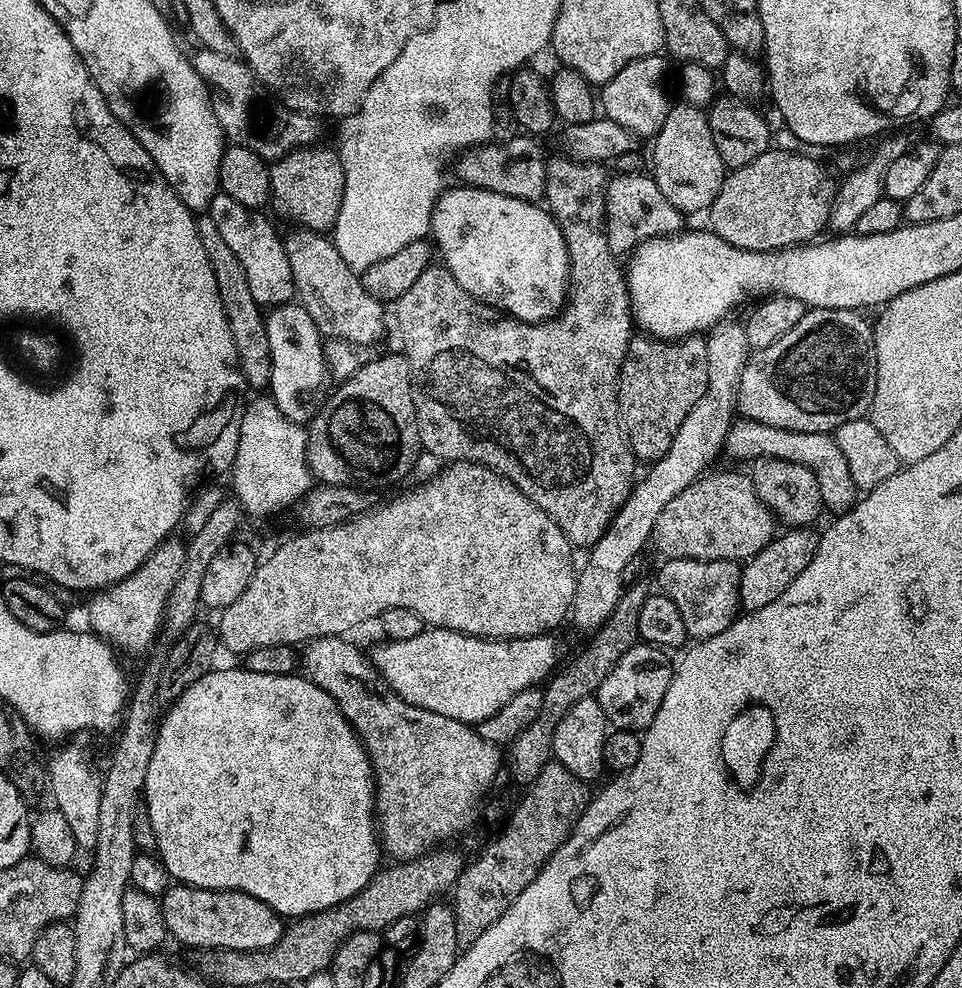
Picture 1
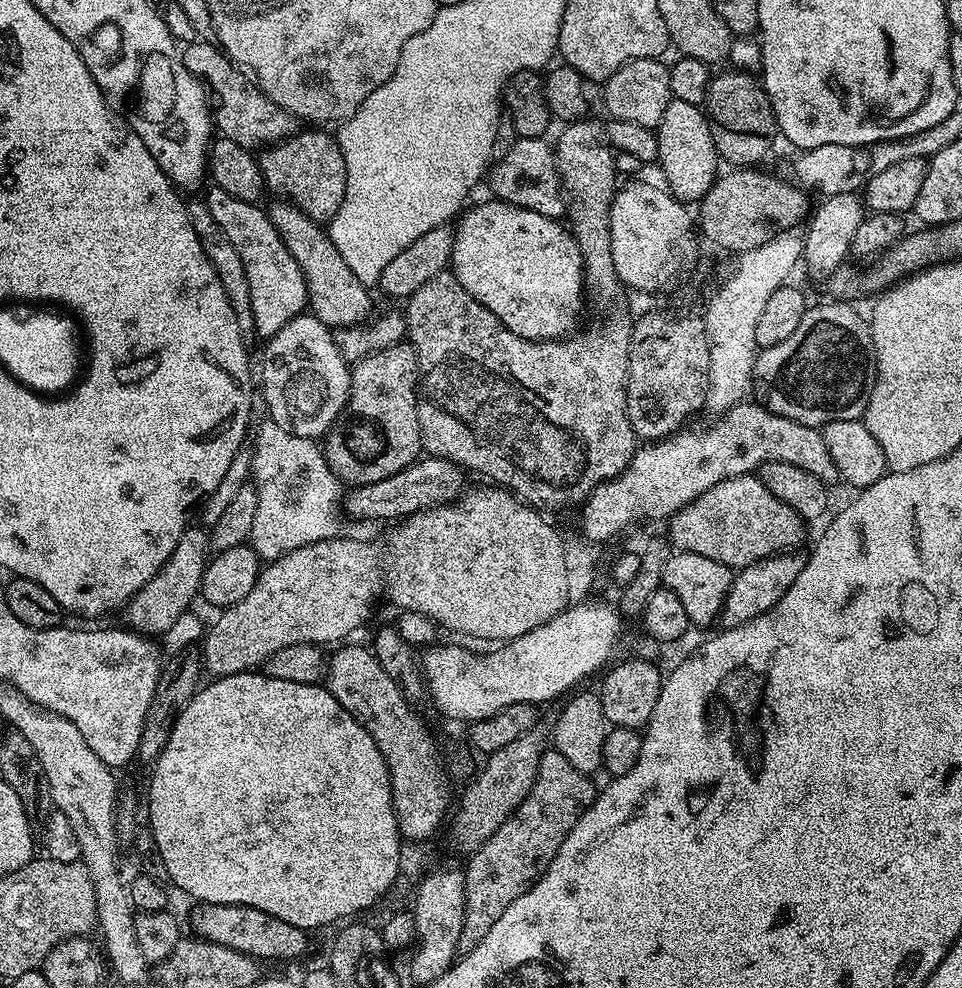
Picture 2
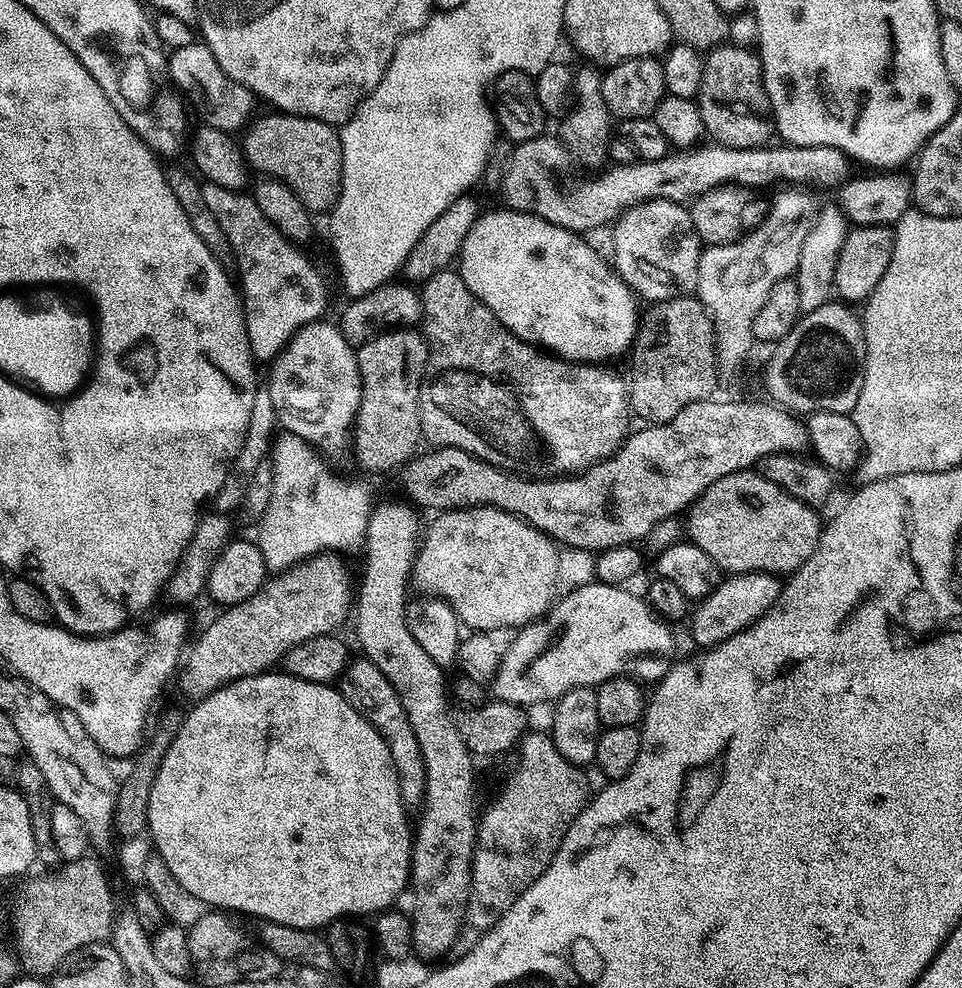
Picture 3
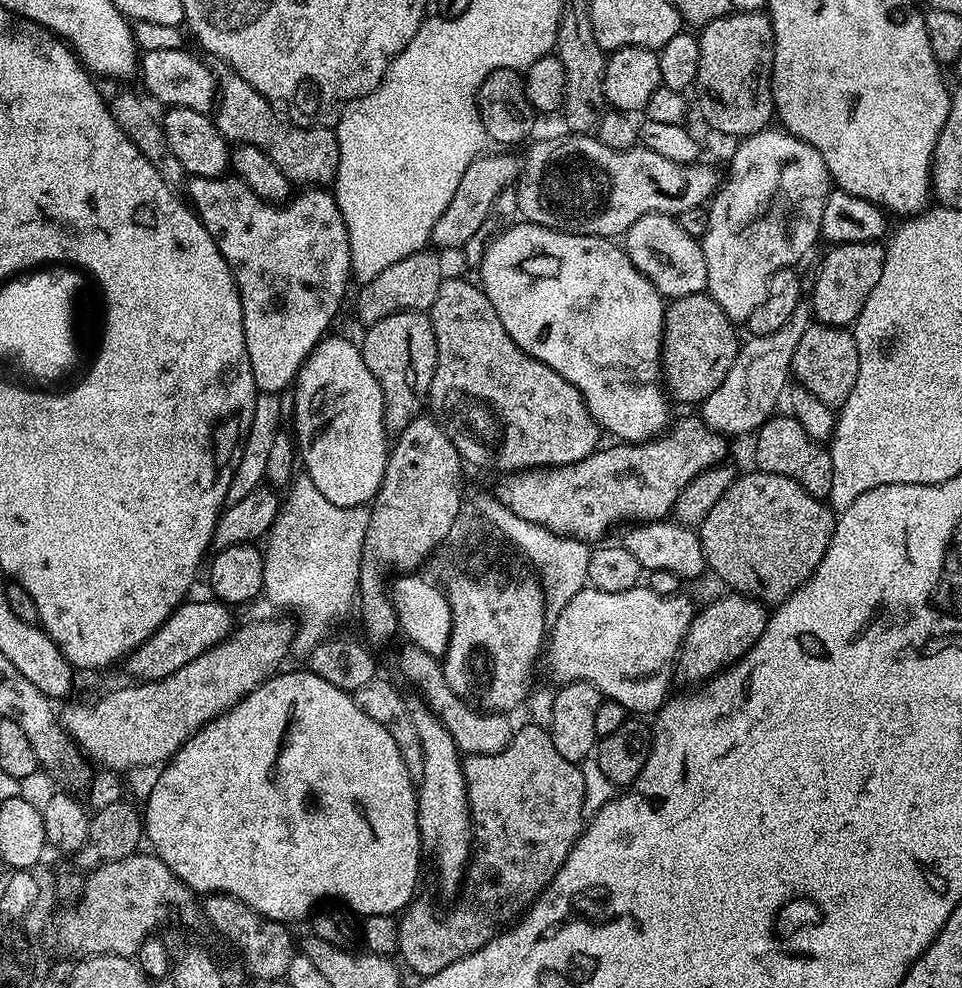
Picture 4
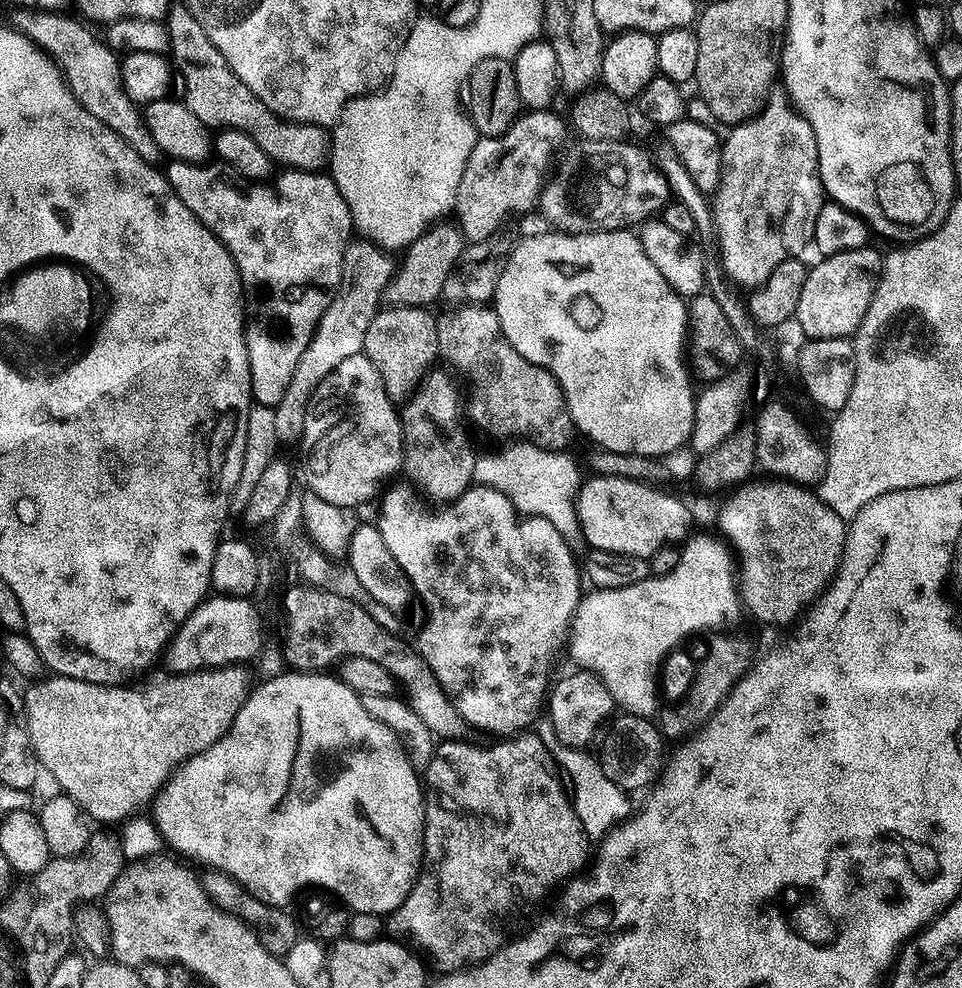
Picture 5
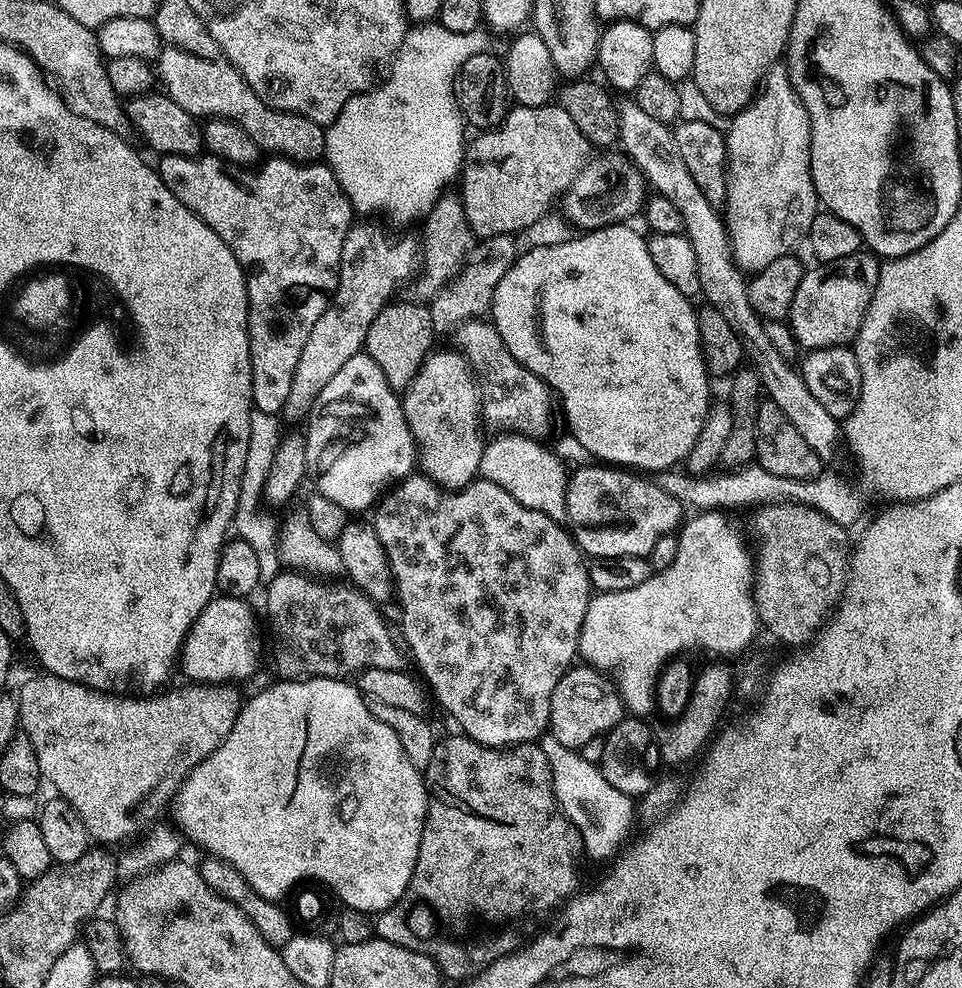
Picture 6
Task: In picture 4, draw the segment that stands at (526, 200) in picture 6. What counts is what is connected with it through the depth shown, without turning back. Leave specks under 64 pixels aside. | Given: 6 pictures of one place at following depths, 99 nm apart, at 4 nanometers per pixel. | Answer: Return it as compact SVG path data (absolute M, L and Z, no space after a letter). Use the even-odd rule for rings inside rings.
M481 154L476 157L470 166L466 166L466 174L462 174L462 182L458 182L458 190L454 190L454 198L450 198L450 206L438 218L438 222L432 231L431 243L437 249L456 248L463 249L474 234L478 234L478 226L486 222L486 214L490 214L490 206L494 203L500 191L515 185L522 167L519 159L512 156L488 156Z

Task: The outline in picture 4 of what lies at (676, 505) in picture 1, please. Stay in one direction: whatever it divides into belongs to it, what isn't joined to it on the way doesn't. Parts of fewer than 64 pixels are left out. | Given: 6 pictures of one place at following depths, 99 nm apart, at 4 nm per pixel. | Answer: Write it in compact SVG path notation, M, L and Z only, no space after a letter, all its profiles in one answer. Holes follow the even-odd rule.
M759 470L751 471L746 473L745 476L744 473L737 475L735 482L730 486L730 490L726 490L726 494L722 494L722 498L718 498L718 502L714 502L714 510L710 510L710 514L706 514L706 518L698 525L698 535L704 551L705 565L722 583L729 584L732 587L729 589L733 593L750 596L754 600L759 600L765 606L778 606L783 600L789 600L795 592L801 591L804 585L811 581L813 574L822 562L822 558L828 552L828 547L836 530L837 517L825 501L806 494L806 490L802 490L802 486L798 486L798 482L794 482L782 474L770 474Z

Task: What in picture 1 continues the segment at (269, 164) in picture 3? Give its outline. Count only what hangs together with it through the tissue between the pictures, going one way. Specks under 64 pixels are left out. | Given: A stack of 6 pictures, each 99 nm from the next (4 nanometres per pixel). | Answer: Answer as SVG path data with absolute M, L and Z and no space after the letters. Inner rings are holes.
M309 146L298 148L296 151L286 154L281 160L275 161L268 169L272 195L271 207L276 207L276 212L284 220L289 220L292 226L300 230L328 234L335 229L336 219L342 206L342 194L344 193L344 167L340 161L339 151L321 146Z

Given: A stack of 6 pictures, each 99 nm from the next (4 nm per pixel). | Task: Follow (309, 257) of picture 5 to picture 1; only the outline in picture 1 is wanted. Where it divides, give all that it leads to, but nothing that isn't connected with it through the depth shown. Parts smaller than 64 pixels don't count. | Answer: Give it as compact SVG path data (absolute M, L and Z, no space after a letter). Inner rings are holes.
M219 191L206 214L214 226L218 226L222 239L230 245L230 250L234 250L238 262L242 262L242 270L246 270L246 286L250 286L250 294L257 304L279 306L296 296L294 278L290 274L290 258L286 258L281 233L276 233L275 226L263 216L263 211L242 206L242 202L234 202L234 198Z

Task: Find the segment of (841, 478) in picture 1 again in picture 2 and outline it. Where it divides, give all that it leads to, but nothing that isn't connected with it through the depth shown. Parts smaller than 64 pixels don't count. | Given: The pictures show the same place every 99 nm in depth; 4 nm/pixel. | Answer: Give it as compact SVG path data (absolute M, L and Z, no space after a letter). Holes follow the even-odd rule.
M741 402L728 412L717 415L713 419L716 421L713 422L712 428L685 426L664 440L648 442L637 447L624 471L615 480L608 480L605 484L593 488L579 509L580 528L584 531L583 539L591 542L612 540L623 528L628 528L639 520L667 521L679 508L684 508L691 500L710 490L710 486L729 480L731 476L747 476L755 473L760 465L766 462L790 462L790 466L798 466L814 474L814 478L829 486L835 485L834 482L841 479L838 466L830 456L821 429L811 428L790 418L782 418L765 408L763 403L748 403Z

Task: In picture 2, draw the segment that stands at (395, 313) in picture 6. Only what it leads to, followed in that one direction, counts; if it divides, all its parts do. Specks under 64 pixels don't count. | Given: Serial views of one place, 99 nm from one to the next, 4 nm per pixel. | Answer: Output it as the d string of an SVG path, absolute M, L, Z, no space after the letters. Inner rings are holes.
M407 342L370 354L365 360L359 360L352 368L352 385L344 411L322 440L324 457L330 470L345 485L359 486L370 482L382 482L382 478L398 474L421 455L422 445L416 409L419 370L416 349Z

